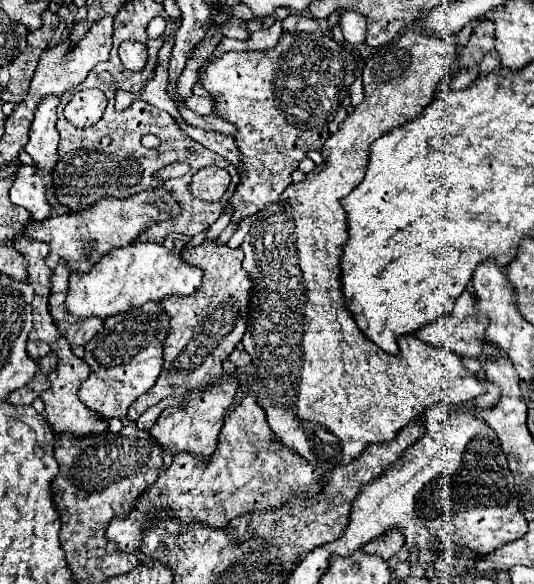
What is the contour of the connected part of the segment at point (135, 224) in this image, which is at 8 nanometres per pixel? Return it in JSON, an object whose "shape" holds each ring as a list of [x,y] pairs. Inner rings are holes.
{"shape":[[[147,189],[143,193],[137,193],[129,199],[121,199],[117,201],[117,197],[103,197],[101,201],[97,201],[97,205],[91,205],[89,209],[77,211],[77,213],[65,213],[65,215],[57,215],[57,217],[49,217],[45,221],[31,221],[25,227],[25,235],[29,239],[39,239],[39,241],[47,241],[51,251],[47,255],[47,265],[51,269],[57,267],[59,259],[65,257],[67,265],[71,269],[79,269],[79,271],[89,271],[89,267],[99,261],[99,257],[103,253],[109,253],[113,247],[119,245],[129,245],[137,233],[143,233],[149,225],[167,221],[169,217],[177,217],[181,213],[177,201],[173,199],[173,195],[163,189]],[[93,243],[95,245],[95,253],[93,259],[87,261],[85,259],[85,247]]]}

